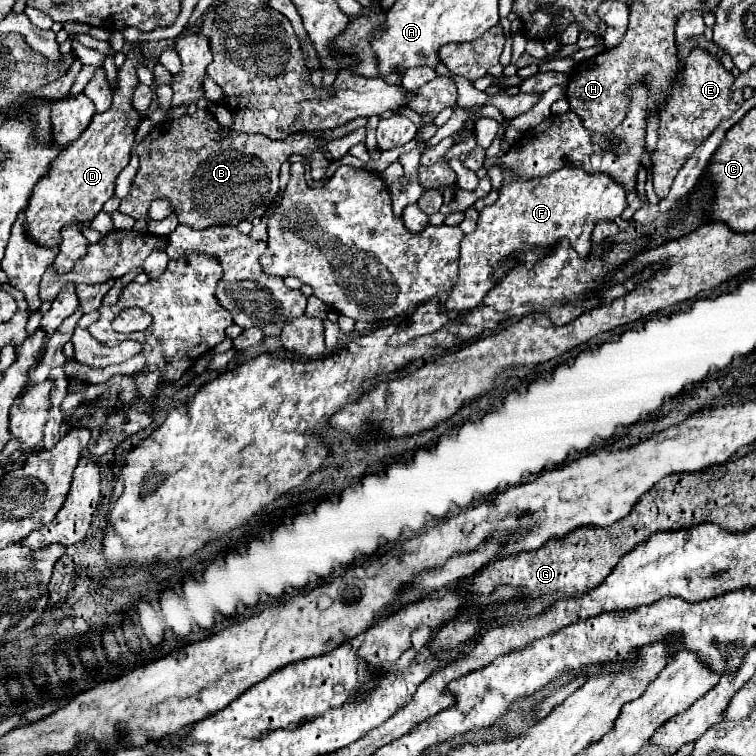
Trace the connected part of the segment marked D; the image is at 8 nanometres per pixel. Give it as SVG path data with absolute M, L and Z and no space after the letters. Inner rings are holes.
M133 47L127 53L123 67L117 69L117 85L113 87L113 103L107 111L93 115L89 127L81 133L71 147L65 147L61 155L49 167L49 175L37 183L33 189L33 199L25 211L25 231L27 235L45 245L59 243L59 231L71 221L91 221L113 197L117 175L129 165L131 147L135 143L137 125L141 115L133 107L131 99L139 85L137 65L145 65L145 53L141 47Z

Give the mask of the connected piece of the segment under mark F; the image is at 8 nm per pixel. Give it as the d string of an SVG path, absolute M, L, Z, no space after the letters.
M573 167L559 169L559 171L555 171L547 177L539 177L539 179L515 179L515 175L507 173L503 179L503 185L499 189L499 199L479 213L477 229L473 233L465 235L461 241L459 279L453 285L451 293L445 301L445 309L447 311L475 309L483 301L483 297L489 293L489 289L493 289L497 285L497 281L501 281L501 277L505 277L517 265L525 265L527 269L533 269L535 263L547 259L555 251L555 245L563 237L569 239L571 247L581 257L589 257L591 247L593 247L593 243L591 243L593 227L601 221L613 221L615 217L619 217L623 213L625 207L627 207L625 189L619 183L615 183L611 177L601 175L601 173L589 175L589 173L585 173L581 169L573 169Z

